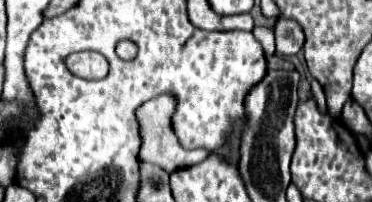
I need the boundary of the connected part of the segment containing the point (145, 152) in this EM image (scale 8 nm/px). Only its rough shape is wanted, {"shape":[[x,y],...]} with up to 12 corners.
{"shape":[[176,96],[136,110],[140,158],[166,172],[194,166],[211,152],[184,150],[172,132]]}

